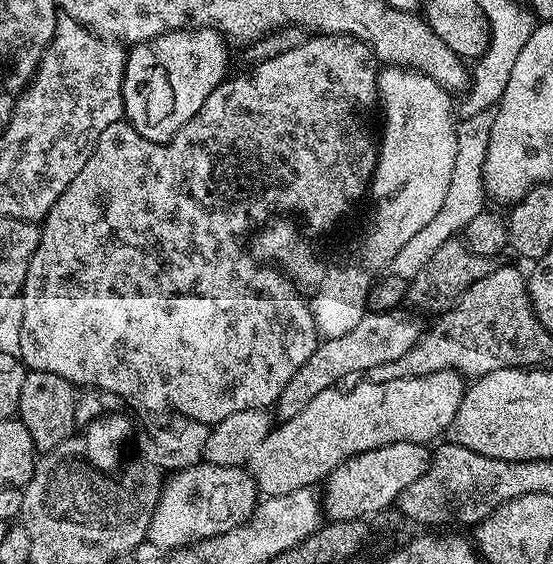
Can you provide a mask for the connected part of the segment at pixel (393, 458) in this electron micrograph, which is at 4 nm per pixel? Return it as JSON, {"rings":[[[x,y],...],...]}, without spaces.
{"rings":[[[391,443],[378,449],[370,449],[366,453],[358,453],[350,457],[342,465],[338,465],[326,480],[326,515],[333,519],[367,519],[380,511],[387,511],[399,500],[402,489],[422,473],[432,460],[432,451],[423,443]]]}

